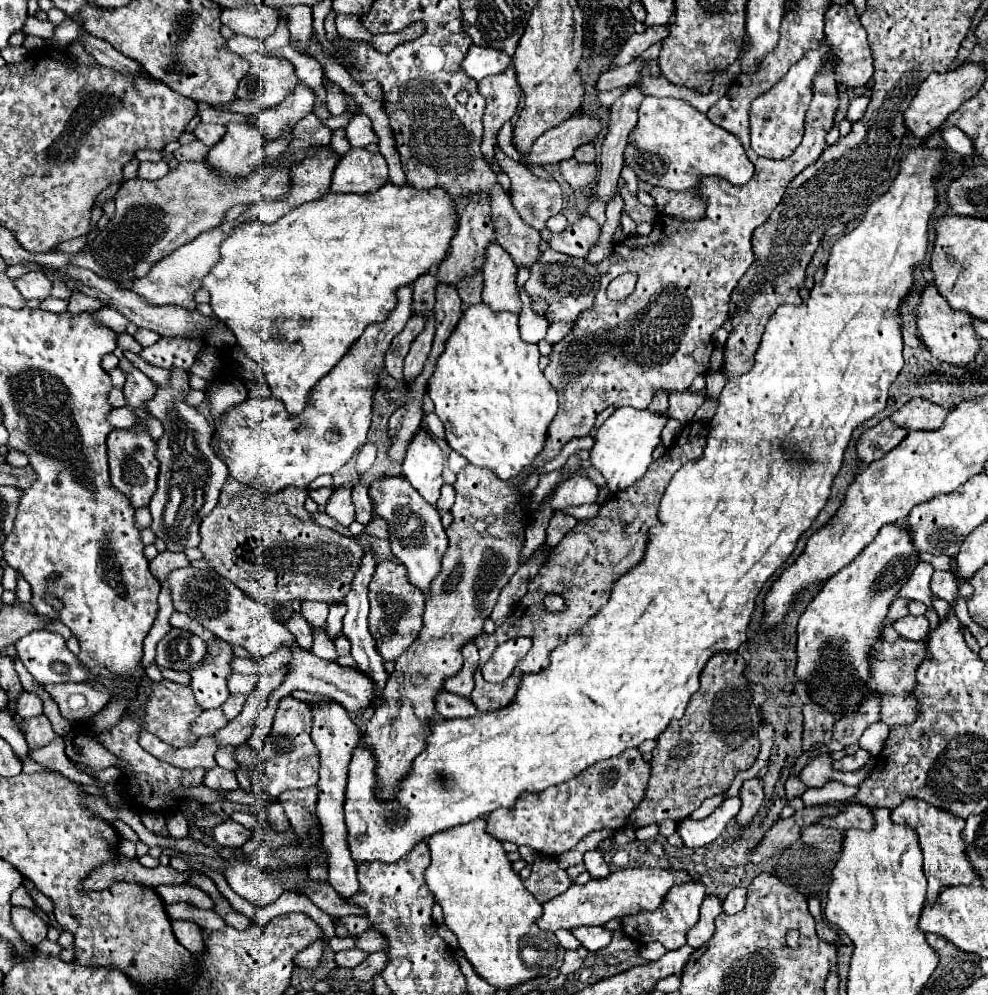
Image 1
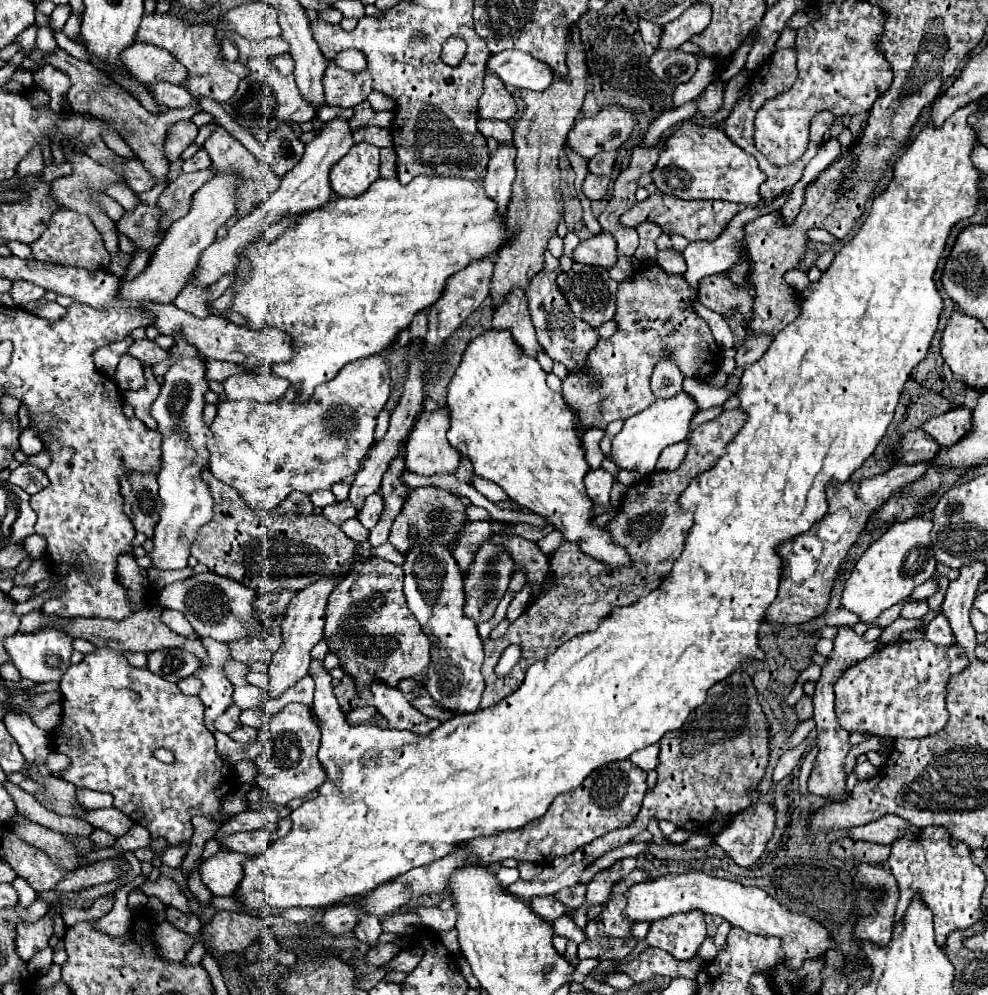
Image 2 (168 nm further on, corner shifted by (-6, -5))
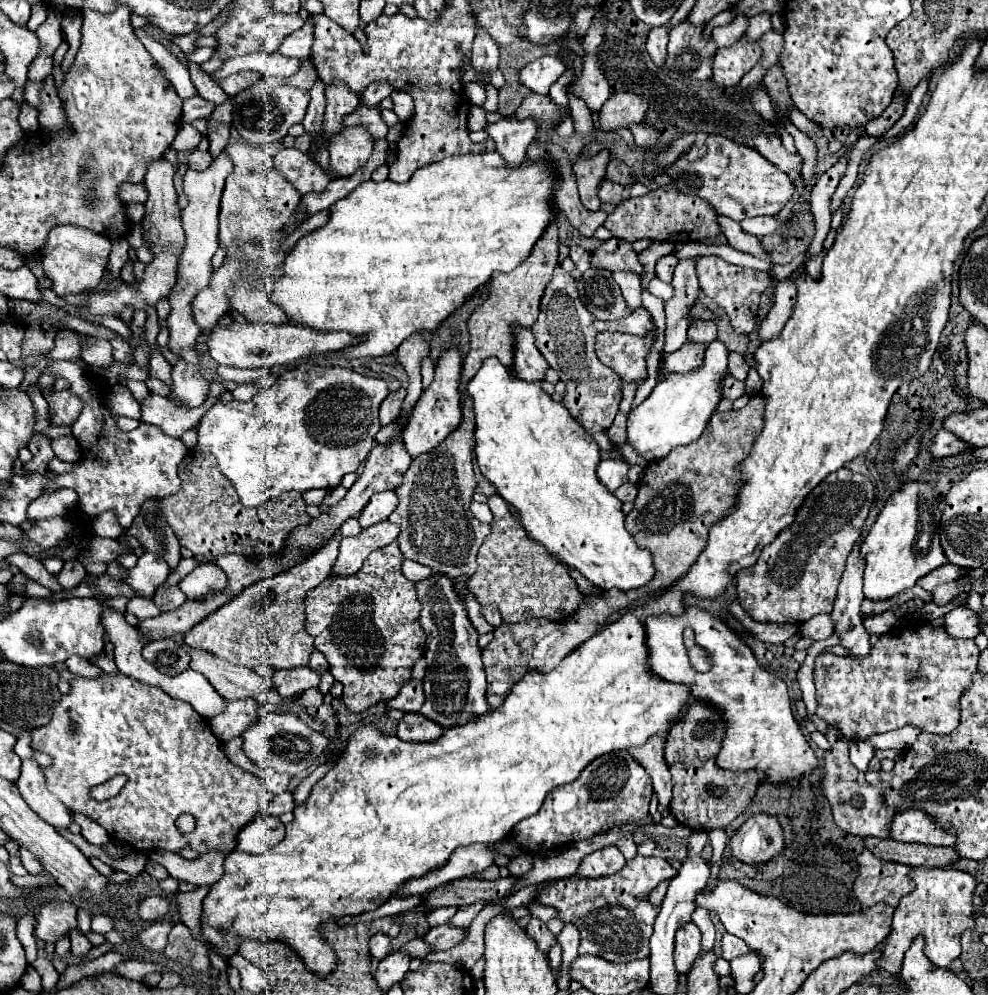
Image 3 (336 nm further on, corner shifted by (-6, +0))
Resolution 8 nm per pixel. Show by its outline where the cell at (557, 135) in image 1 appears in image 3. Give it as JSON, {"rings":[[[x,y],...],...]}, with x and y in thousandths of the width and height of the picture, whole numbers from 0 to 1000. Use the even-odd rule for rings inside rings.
{"rings":[[[622,93],[618,95],[606,112],[606,130],[624,132],[637,130],[649,124],[655,112],[655,102],[643,93]]]}

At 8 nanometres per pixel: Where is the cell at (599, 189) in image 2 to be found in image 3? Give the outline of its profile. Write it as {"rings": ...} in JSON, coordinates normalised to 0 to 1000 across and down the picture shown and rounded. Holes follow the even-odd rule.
{"rings":[[[610,180],[606,186],[606,200],[610,204],[620,204],[620,206],[629,204],[631,202],[631,186],[620,184],[616,180]]]}

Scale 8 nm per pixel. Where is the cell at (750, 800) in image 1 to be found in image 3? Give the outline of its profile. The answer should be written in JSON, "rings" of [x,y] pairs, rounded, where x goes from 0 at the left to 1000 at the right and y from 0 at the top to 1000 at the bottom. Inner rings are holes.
{"rings":[[[784,819],[758,821],[738,845],[738,855],[752,867],[774,867],[793,853],[793,833]]]}

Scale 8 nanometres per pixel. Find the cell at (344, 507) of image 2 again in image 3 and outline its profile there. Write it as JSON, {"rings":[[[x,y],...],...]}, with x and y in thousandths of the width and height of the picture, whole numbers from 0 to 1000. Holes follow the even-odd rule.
{"rings":[[[339,489],[339,491],[335,491],[335,493],[329,497],[327,506],[323,508],[323,510],[325,510],[325,514],[327,514],[327,516],[331,516],[331,514],[333,514],[337,508],[341,508],[349,497],[351,497],[351,491],[347,491],[347,489]]]}

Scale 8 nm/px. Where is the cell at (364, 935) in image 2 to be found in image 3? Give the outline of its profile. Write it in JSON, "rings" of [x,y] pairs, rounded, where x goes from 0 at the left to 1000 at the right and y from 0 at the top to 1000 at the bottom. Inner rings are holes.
{"rings":[[[380,938],[376,944],[373,944],[373,956],[376,956],[376,962],[380,964],[388,964],[392,958],[394,958],[394,942],[390,938]]]}

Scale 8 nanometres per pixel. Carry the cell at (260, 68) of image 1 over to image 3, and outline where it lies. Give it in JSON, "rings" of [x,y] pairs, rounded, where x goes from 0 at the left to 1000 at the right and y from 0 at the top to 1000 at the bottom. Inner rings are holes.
{"rings":[[[262,79],[258,85],[238,95],[234,102],[236,102],[236,126],[240,128],[242,136],[250,140],[254,146],[270,146],[286,140],[295,126],[307,122],[309,110],[313,106],[313,95],[311,91],[297,85],[274,87],[266,79]]]}

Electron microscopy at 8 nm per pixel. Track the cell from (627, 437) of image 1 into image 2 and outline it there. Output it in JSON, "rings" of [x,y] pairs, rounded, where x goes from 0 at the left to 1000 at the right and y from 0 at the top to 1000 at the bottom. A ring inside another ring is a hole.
{"rings":[[[687,394],[681,400],[663,402],[657,410],[653,410],[651,414],[633,422],[631,432],[620,440],[620,448],[618,448],[620,462],[624,464],[627,470],[633,470],[633,472],[643,472],[647,476],[661,474],[671,450],[695,442],[697,426],[701,422],[701,418],[705,416],[705,412],[707,410],[705,410],[703,402],[693,394]]]}

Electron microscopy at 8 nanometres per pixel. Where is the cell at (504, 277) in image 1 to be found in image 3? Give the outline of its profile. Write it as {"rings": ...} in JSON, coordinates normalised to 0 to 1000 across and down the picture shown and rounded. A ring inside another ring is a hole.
{"rings":[[[521,329],[521,373],[533,383],[550,383],[552,371],[556,369],[552,359],[541,347],[541,337],[535,329]]]}

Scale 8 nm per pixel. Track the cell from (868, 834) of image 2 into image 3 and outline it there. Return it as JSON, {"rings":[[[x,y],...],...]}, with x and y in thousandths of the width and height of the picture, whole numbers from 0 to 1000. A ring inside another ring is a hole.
{"rings":[[[934,815],[908,817],[902,825],[900,839],[906,845],[918,845],[918,847],[952,849],[952,851],[959,851],[965,847],[963,839],[959,839],[956,835],[950,835],[950,831],[946,831],[942,823],[934,819]]]}

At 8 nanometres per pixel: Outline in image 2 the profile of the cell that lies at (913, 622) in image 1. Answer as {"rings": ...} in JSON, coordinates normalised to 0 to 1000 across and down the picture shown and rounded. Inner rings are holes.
{"rings":[[[948,617],[948,619],[936,629],[936,641],[942,643],[944,647],[954,647],[954,649],[965,647],[965,635],[963,635],[961,623],[956,623],[954,617]]]}

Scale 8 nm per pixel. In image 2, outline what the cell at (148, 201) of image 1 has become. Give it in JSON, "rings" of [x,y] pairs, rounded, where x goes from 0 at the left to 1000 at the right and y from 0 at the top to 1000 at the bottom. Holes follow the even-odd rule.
{"rings":[[[141,203],[141,207],[135,213],[124,215],[124,219],[116,225],[118,231],[137,245],[137,249],[157,253],[159,245],[165,241],[161,235],[161,219],[163,211],[159,207],[149,207]]]}

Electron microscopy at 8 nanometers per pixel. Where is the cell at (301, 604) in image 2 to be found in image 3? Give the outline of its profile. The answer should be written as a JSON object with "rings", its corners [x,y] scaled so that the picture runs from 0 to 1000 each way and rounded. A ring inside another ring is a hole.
{"rings":[[[388,524],[367,532],[359,540],[347,540],[343,550],[343,560],[337,566],[333,580],[357,578],[359,574],[363,574],[363,570],[367,568],[367,564],[376,554],[394,548],[396,544],[402,542],[402,538],[404,538],[404,530],[394,524]]]}

